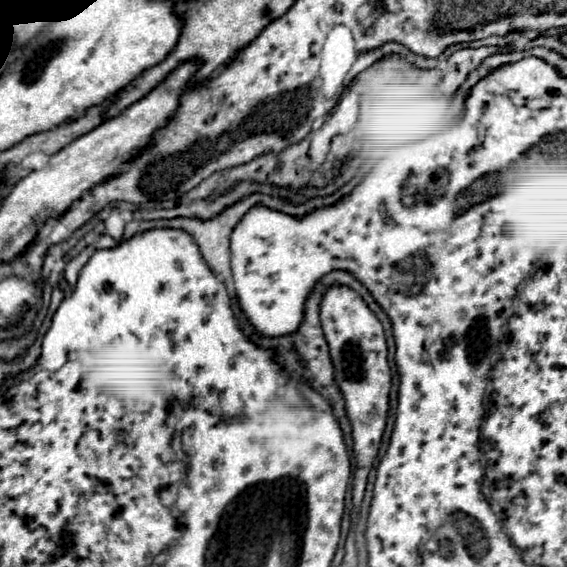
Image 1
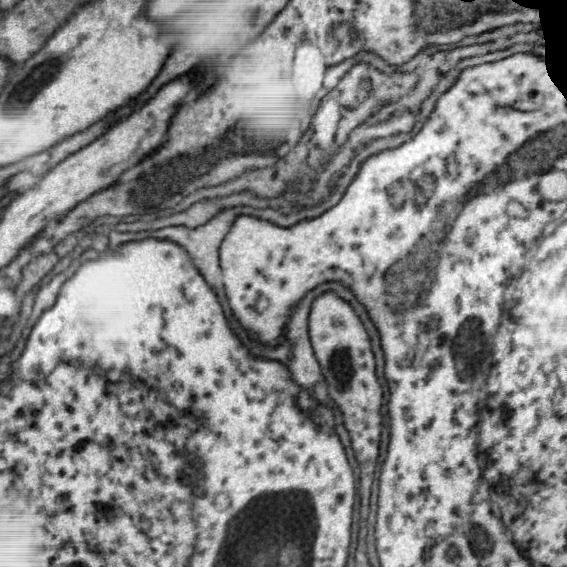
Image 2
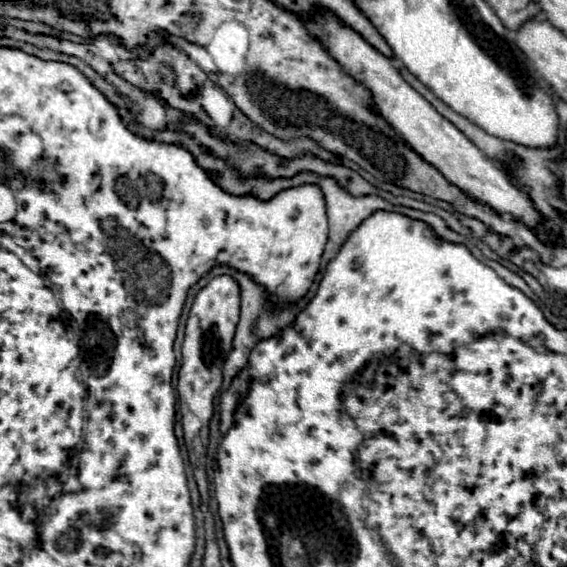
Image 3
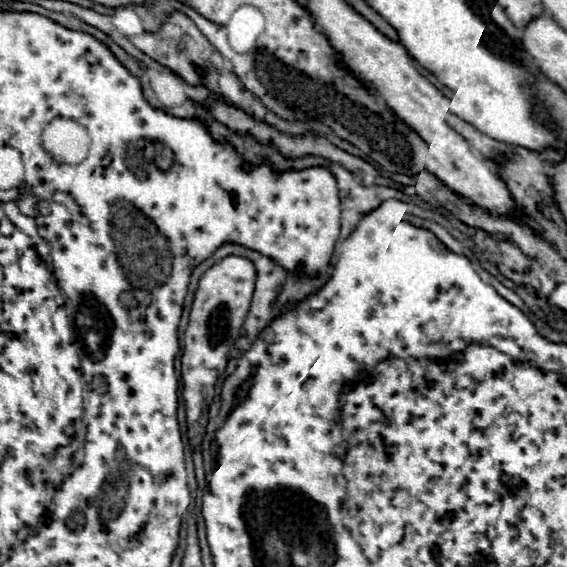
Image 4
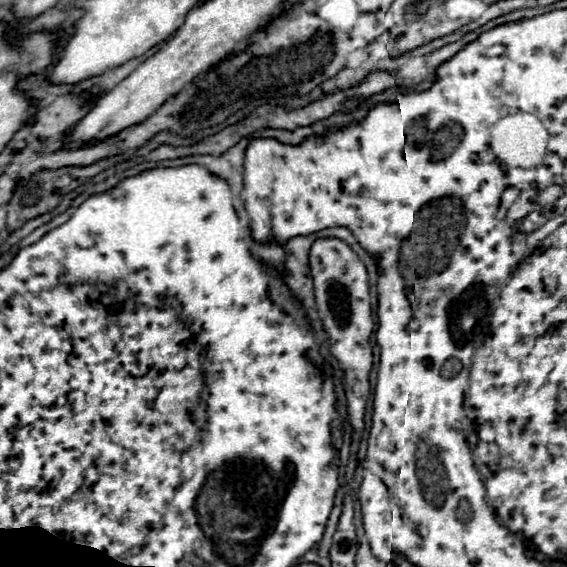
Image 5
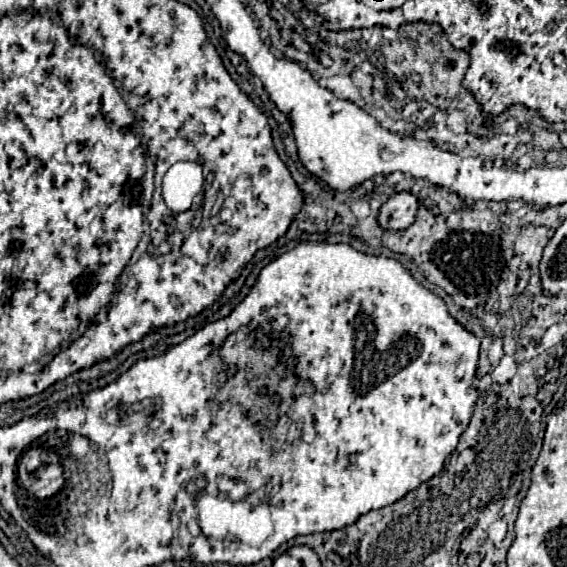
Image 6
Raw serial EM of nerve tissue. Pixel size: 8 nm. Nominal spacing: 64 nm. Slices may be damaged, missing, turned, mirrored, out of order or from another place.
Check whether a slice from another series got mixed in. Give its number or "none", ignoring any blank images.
6

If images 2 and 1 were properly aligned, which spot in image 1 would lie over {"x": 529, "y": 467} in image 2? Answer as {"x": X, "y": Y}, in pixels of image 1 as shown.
{"x": 530, "y": 466}

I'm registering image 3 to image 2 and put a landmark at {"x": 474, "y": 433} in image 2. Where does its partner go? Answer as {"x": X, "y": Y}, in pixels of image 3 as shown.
{"x": 87, "y": 426}

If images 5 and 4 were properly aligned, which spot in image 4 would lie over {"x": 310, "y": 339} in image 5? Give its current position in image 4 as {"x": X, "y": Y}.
{"x": 244, "y": 354}

